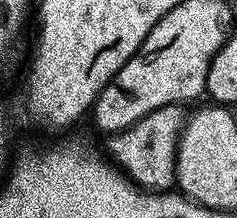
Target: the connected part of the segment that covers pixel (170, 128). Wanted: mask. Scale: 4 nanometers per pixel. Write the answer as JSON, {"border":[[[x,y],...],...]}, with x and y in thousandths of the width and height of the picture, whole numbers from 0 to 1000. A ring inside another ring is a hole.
{"border":[[[768,482],[700,486],[662,514],[629,514],[578,569],[561,569],[540,596],[506,596],[498,615],[473,615],[447,638],[464,739],[498,775],[523,784],[540,817],[608,881],[688,881],[713,844],[738,830],[738,679],[755,665],[755,606],[772,592],[781,555],[776,491]]]}

